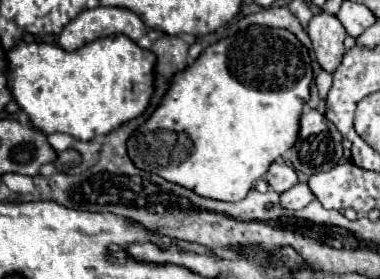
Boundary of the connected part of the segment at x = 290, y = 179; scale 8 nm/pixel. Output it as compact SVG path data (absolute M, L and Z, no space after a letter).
M272 163L268 173L266 173L266 181L276 193L284 193L286 189L290 189L290 187L294 187L298 183L298 175L286 163L282 163L282 165L280 163Z

